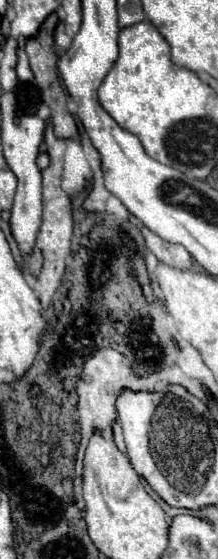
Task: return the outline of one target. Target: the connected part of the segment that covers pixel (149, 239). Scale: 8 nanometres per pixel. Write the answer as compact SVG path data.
M143 228L143 238L145 238L147 248L157 256L159 262L163 262L163 264L167 264L171 268L181 268L181 270L191 270L193 268L191 254L183 246L169 244L163 238L149 232L147 228Z

